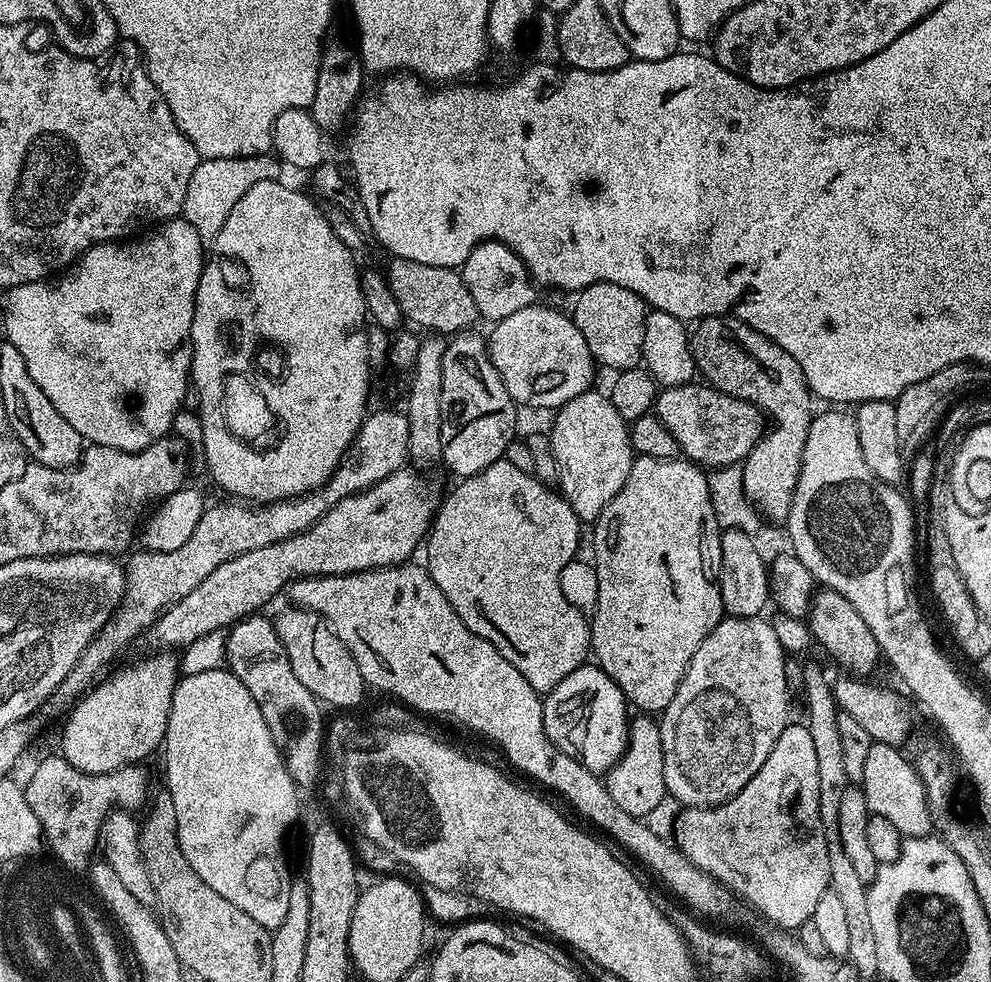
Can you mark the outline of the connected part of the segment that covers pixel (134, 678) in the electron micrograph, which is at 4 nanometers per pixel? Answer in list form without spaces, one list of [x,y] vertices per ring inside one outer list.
[[[152,655],[156,656],[136,660],[133,664],[118,669],[113,676],[105,675],[95,687],[81,696],[63,717],[64,733],[60,736],[58,752],[66,762],[70,762],[70,766],[74,766],[86,774],[110,774],[127,764],[139,764],[147,761],[147,756],[155,748],[157,751],[163,745],[167,734],[167,722],[170,718],[172,695],[182,673],[175,655]]]

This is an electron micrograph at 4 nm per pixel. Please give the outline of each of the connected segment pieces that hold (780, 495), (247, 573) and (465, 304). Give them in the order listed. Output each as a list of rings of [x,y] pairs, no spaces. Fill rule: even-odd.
[[[733,316],[704,317],[691,329],[690,339],[696,371],[711,387],[725,392],[727,396],[750,402],[770,417],[770,430],[765,431],[754,446],[754,450],[750,450],[750,454],[742,462],[744,492],[765,521],[787,521],[802,466],[802,450],[806,446],[806,434],[810,434],[814,415],[814,409],[812,409],[814,397],[808,391],[808,383],[802,374],[802,366],[798,366],[798,362],[794,362],[794,358],[790,358],[790,354],[786,354],[782,346],[770,342],[770,338],[758,334],[758,330],[746,326],[746,322]]]
[[[405,466],[378,482],[373,488],[359,492],[357,496],[342,498],[327,514],[306,532],[299,532],[282,542],[262,546],[262,550],[250,550],[230,562],[222,562],[218,570],[202,578],[186,598],[174,602],[148,627],[146,640],[156,650],[183,650],[189,644],[199,644],[200,639],[211,632],[227,630],[238,620],[253,615],[267,600],[272,600],[280,591],[287,589],[293,580],[303,580],[305,576],[341,576],[351,572],[368,572],[371,568],[393,568],[413,559],[416,547],[425,543],[434,523],[438,507],[438,495],[424,480],[419,480]]]
[[[391,257],[388,263],[384,275],[407,321],[413,320],[432,334],[455,334],[471,329],[475,325],[472,323],[481,319],[478,306],[474,306],[474,298],[457,269],[426,266],[426,262],[396,257]]]

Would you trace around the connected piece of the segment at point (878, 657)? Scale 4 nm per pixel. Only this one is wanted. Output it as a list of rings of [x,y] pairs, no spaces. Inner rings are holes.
[[[821,587],[813,595],[806,617],[808,629],[812,631],[812,639],[817,645],[821,644],[838,663],[844,667],[845,673],[857,678],[867,677],[867,672],[875,670],[882,664],[882,653],[874,634],[870,634],[870,626],[862,622],[862,614],[842,598],[834,590]]]

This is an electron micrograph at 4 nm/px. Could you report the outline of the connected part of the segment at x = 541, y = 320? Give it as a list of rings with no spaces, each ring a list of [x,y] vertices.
[[[533,302],[522,310],[514,310],[510,318],[495,321],[492,333],[486,336],[488,353],[517,405],[558,410],[570,398],[578,398],[578,394],[593,387],[598,365],[571,315],[540,303]]]

